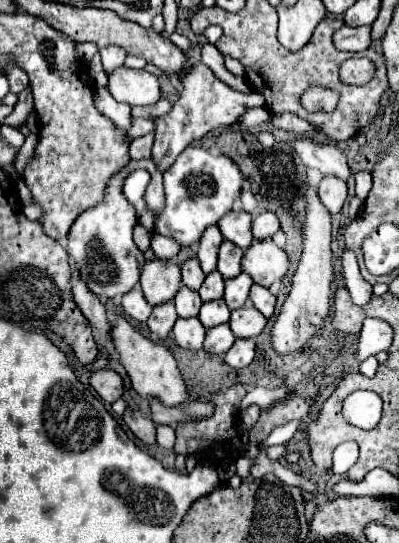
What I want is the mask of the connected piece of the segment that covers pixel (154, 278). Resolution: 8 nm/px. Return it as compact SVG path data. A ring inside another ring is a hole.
M148 260L142 268L140 284L150 306L170 302L180 288L180 266L172 260Z

